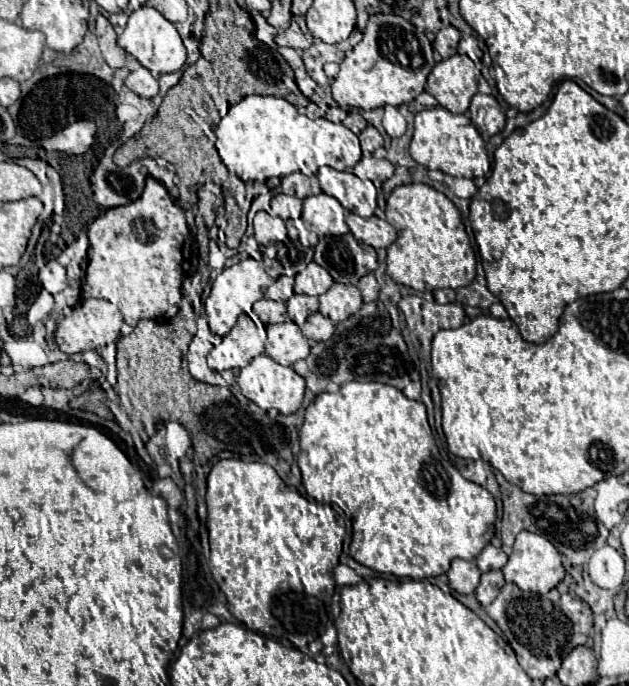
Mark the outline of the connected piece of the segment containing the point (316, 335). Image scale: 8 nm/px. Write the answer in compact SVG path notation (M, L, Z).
M315 312L315 314L311 314L307 318L307 322L301 326L301 330L311 340L329 340L333 336L333 332L335 332L335 326L331 324L329 318Z

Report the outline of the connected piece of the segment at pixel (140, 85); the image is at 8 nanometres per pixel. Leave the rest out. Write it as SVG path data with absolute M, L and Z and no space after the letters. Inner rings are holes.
M143 66L139 70L135 70L135 72L131 72L127 76L125 84L127 84L127 88L131 88L141 98L155 98L159 94L157 78L147 68L143 68Z

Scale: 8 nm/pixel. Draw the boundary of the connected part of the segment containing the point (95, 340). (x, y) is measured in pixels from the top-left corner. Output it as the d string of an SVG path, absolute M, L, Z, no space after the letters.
M87 298L81 300L73 312L69 316L65 316L59 324L57 324L57 332L55 332L55 340L57 346L67 352L67 354L79 354L79 352L87 352L87 350L95 350L101 348L109 342L117 342L121 336L121 324L123 324L123 316L119 312L119 308L115 304L111 304L109 300L97 300L97 298Z

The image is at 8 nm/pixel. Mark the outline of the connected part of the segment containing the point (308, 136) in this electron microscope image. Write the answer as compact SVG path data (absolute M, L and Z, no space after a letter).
M245 96L239 104L231 106L229 112L221 118L221 122L215 128L217 136L217 152L223 160L223 164L229 168L229 172L237 174L243 182L247 180L265 180L265 178L283 178L291 172L303 172L305 176L311 176L321 166L331 166L335 170L351 170L361 160L361 148L359 139L349 128L343 124L333 124L327 118L307 118L297 112L293 104L289 104L283 98L275 96Z

